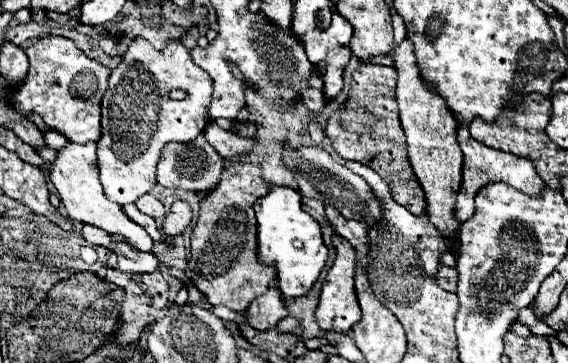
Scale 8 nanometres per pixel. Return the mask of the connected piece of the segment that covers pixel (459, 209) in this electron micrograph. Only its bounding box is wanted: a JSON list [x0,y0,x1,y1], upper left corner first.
[453,124,547,222]

